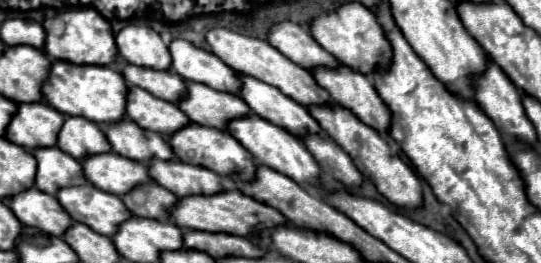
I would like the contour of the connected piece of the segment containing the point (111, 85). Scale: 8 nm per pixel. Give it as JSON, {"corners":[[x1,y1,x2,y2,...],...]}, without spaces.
{"corners":[[53,61,47,79,41,85,43,99,63,115,79,115,97,125,109,125,125,117,127,85,119,71,101,65,73,65]]}

